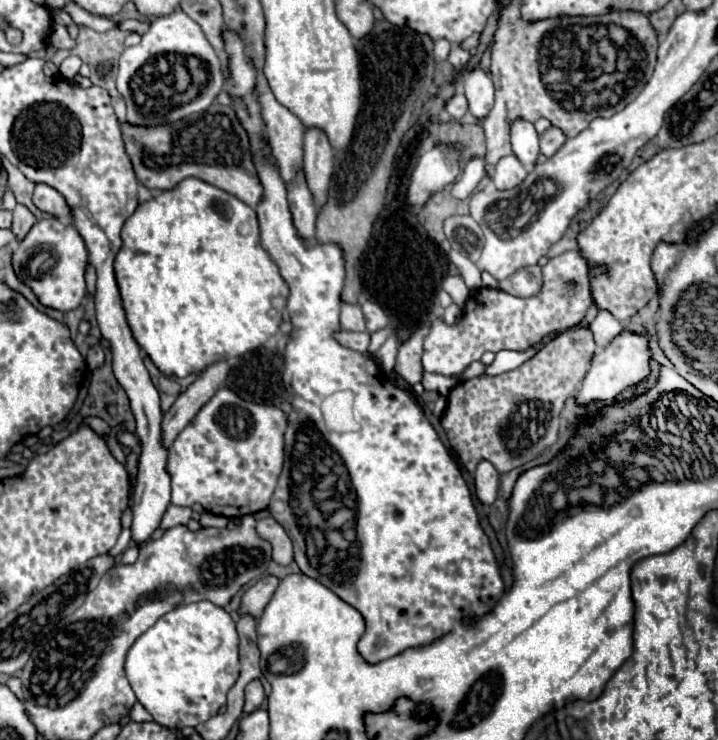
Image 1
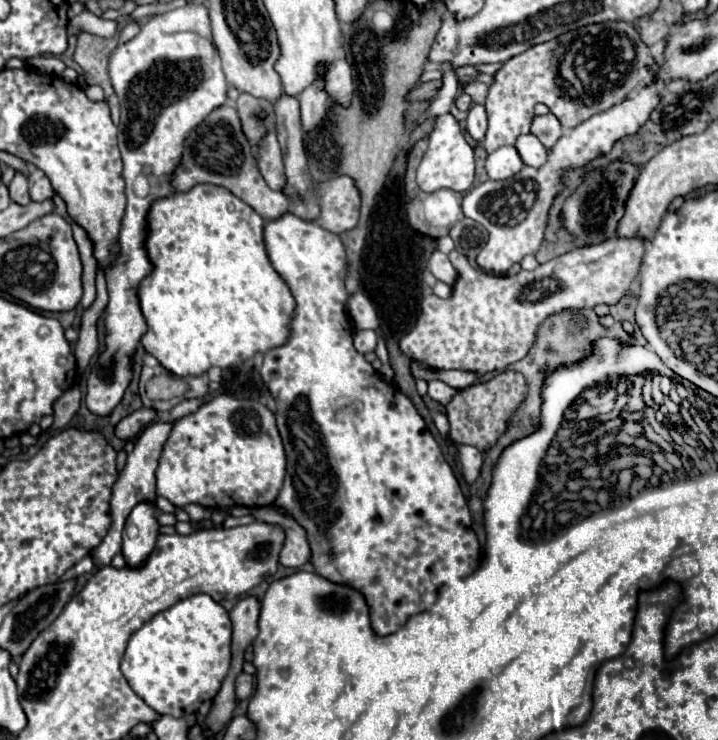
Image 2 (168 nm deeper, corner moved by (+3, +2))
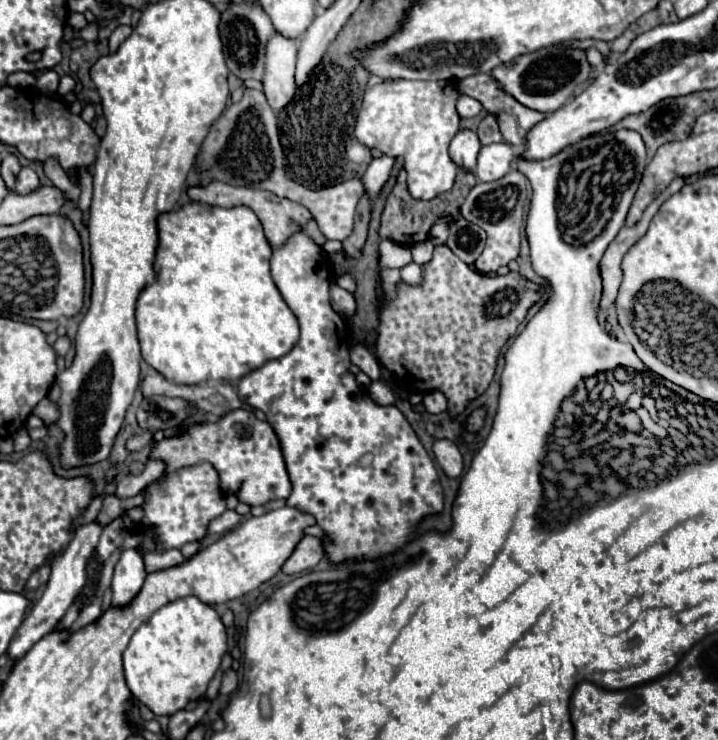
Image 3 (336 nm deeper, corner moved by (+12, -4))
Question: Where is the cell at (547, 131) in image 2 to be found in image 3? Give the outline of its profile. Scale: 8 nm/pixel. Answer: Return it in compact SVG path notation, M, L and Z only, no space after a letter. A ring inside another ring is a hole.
M474 74L462 78L458 80L458 86L462 94L476 98L486 112L498 114L498 124L504 140L516 148L524 148L524 138L528 136L528 130L532 130L532 126L546 118L546 114L530 110L508 96L502 88L498 88L490 74Z

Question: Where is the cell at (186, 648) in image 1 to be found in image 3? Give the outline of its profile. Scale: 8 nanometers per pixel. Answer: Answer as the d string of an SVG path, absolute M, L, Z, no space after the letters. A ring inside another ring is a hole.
M186 596L174 600L152 614L148 622L144 622L130 638L128 648L124 650L124 676L126 686L132 696L150 708L156 716L172 716L178 710L184 710L190 702L200 700L206 692L208 682L220 668L220 660L226 652L226 628L216 614L216 610L194 596Z

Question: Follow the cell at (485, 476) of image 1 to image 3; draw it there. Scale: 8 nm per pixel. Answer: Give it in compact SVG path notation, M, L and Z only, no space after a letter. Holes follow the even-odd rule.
M436 440L434 442L434 454L438 464L442 466L442 470L446 472L446 476L450 478L458 478L464 470L464 458L458 450L458 446L450 440Z

